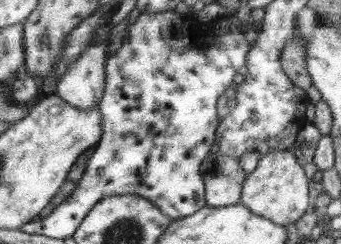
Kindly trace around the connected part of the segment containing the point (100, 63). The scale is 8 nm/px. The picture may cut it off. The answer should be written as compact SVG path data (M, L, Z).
M110 22L101 25L93 36L89 46L77 61L64 65L55 91L63 101L71 103L73 107L79 107L81 111L85 109L93 109L101 102L106 89L106 67L107 67L107 51L111 45L111 31L113 25Z

